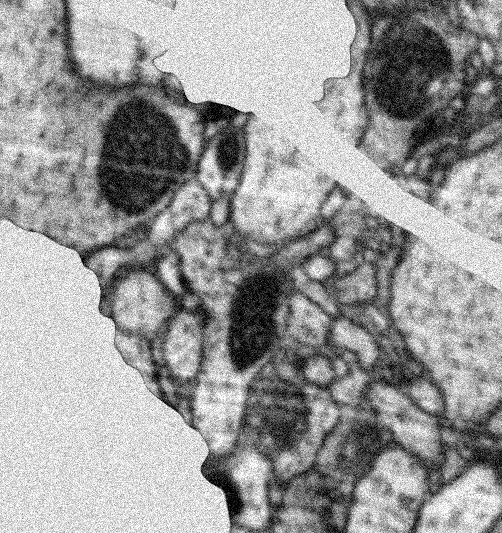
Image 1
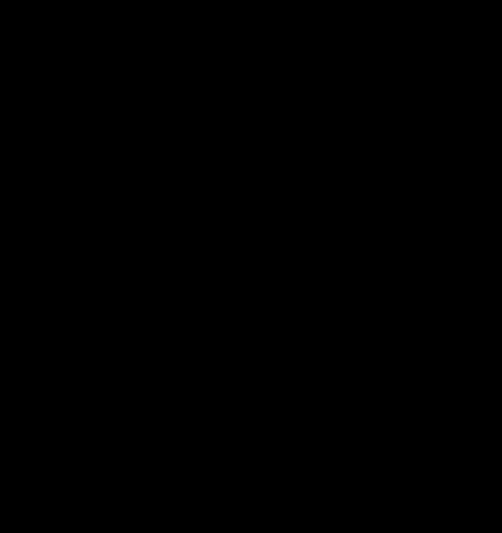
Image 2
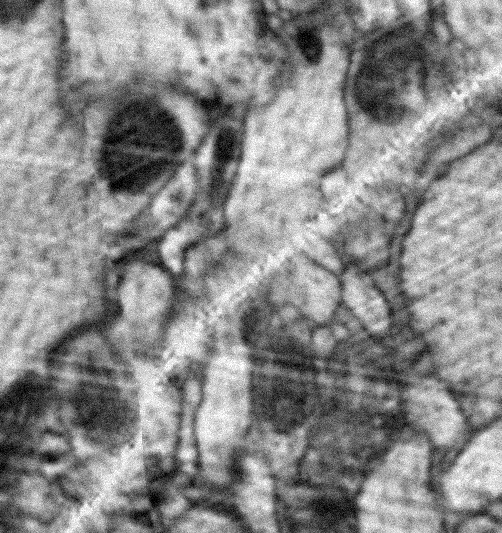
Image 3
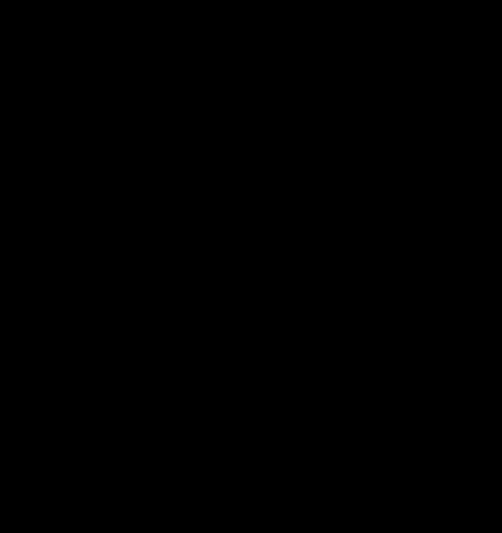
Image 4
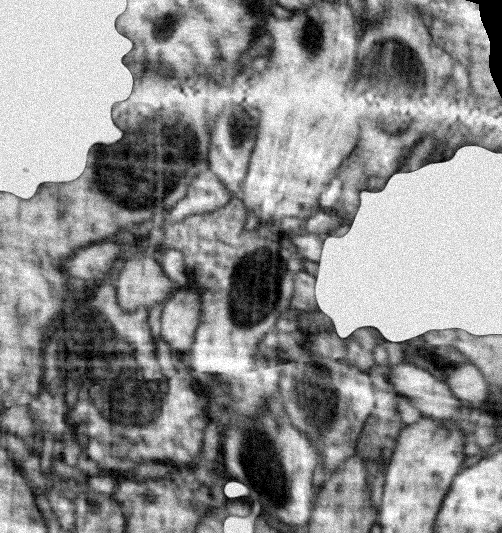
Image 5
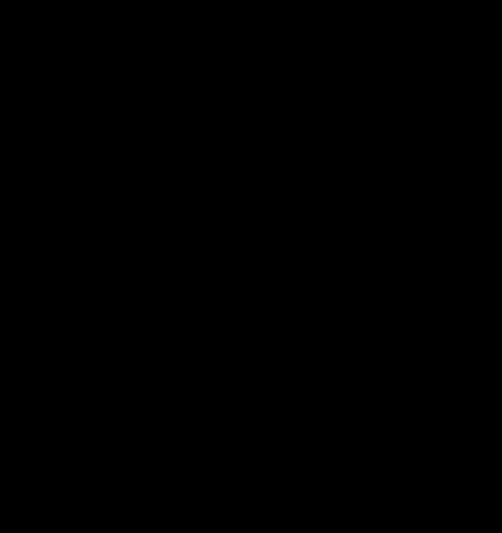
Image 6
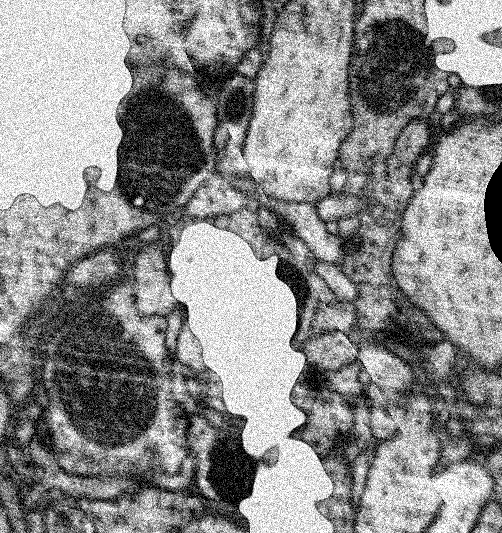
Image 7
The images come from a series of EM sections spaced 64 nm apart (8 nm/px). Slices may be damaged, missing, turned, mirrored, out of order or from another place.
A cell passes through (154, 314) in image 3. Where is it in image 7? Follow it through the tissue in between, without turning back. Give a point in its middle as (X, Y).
(156, 294)

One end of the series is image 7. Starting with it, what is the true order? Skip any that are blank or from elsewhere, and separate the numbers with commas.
7, 5, 1, 3

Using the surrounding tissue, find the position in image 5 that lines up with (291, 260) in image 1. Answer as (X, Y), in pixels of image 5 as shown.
(288, 242)

